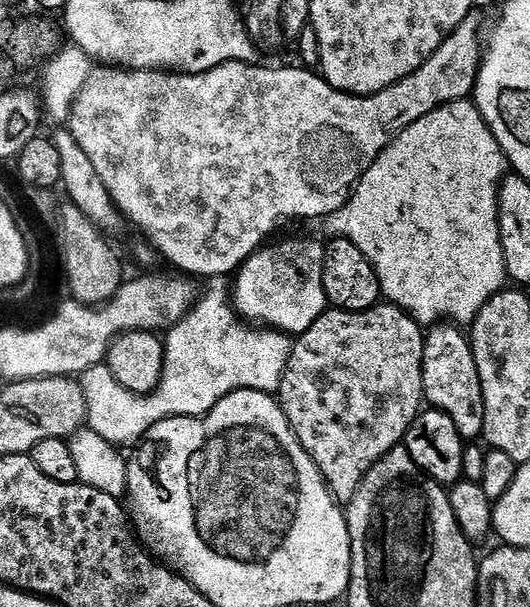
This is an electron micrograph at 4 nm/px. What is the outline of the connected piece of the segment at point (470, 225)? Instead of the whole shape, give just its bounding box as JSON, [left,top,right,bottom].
[324,100,508,328]

